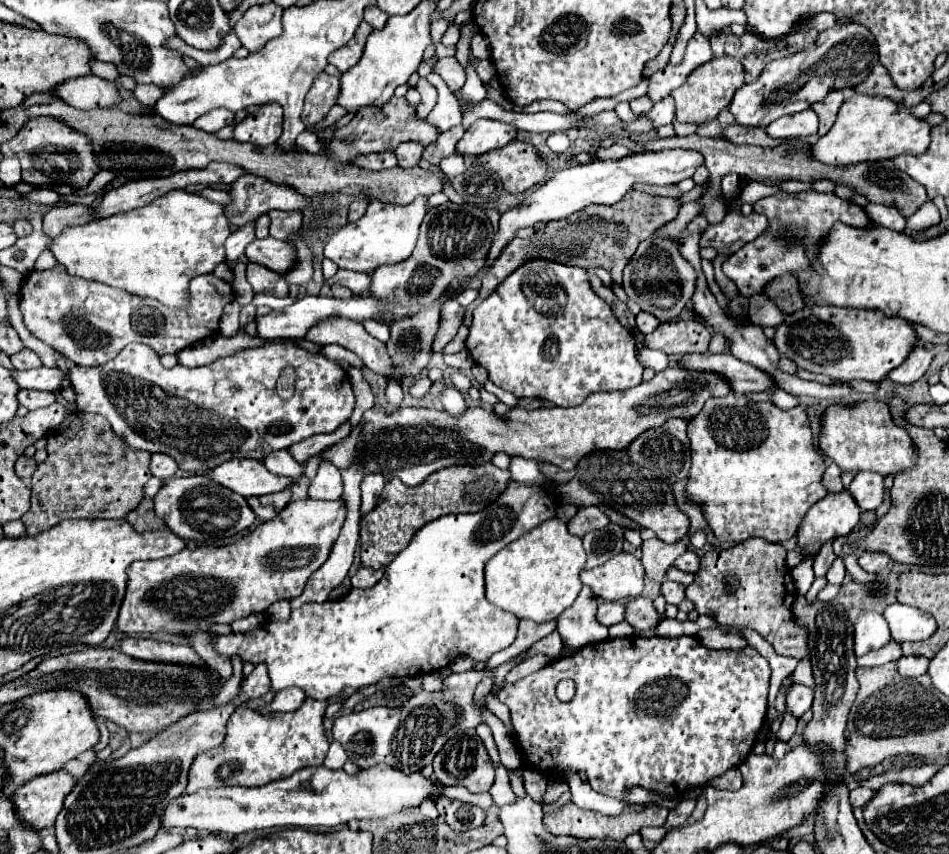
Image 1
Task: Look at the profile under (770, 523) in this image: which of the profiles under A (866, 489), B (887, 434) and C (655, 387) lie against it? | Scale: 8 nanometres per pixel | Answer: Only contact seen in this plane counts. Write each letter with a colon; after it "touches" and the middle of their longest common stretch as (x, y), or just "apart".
A: apart
B: touches (823, 455)
C: touches (706, 402)

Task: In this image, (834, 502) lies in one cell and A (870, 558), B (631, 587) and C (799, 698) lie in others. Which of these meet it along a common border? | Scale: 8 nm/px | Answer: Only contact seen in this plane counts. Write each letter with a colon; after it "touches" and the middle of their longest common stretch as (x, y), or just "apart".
A: apart
B: apart
C: apart

